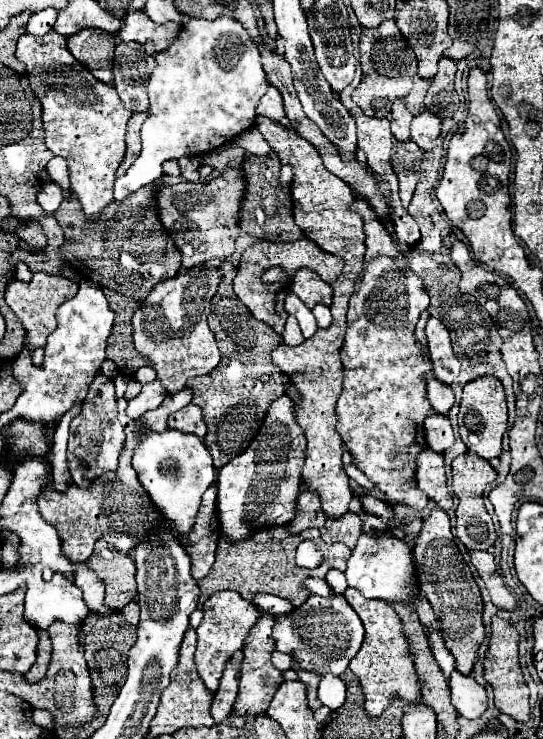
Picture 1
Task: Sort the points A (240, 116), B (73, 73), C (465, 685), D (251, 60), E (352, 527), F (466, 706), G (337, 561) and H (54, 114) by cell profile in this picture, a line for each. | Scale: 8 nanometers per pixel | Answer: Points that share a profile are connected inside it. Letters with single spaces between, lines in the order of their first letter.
A D
B H
C F
E
G

